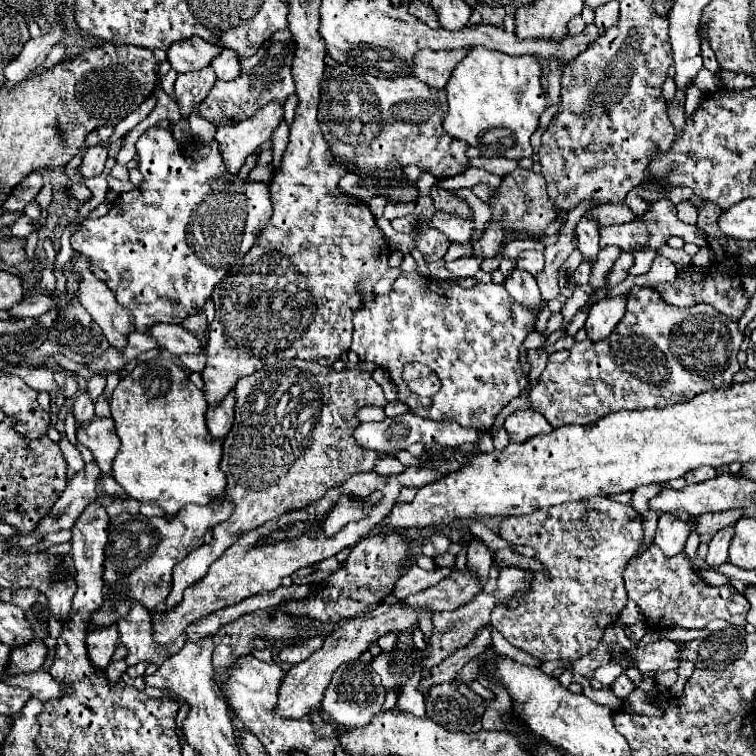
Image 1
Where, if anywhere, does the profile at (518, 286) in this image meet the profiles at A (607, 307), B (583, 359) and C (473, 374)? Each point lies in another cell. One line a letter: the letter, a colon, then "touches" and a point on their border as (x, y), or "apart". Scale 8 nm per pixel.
A: apart
B: apart
C: touches (517, 301)

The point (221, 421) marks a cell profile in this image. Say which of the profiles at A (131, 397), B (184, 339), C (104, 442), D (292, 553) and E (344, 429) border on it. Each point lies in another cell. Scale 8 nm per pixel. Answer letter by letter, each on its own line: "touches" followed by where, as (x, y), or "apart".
A: touches (208, 428)
B: apart
C: apart
D: apart
E: touches (233, 415)

